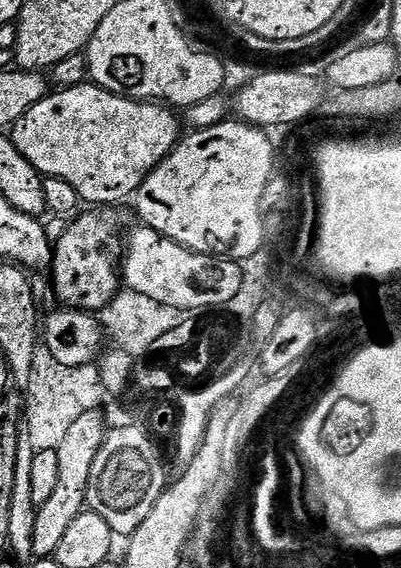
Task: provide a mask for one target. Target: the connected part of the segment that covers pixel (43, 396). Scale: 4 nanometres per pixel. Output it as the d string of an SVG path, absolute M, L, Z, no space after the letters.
M38 345L34 356L29 386L25 390L23 426L34 453L57 450L63 444L68 429L89 411L98 409L107 398L100 367L95 364L75 369L61 367L51 350Z

